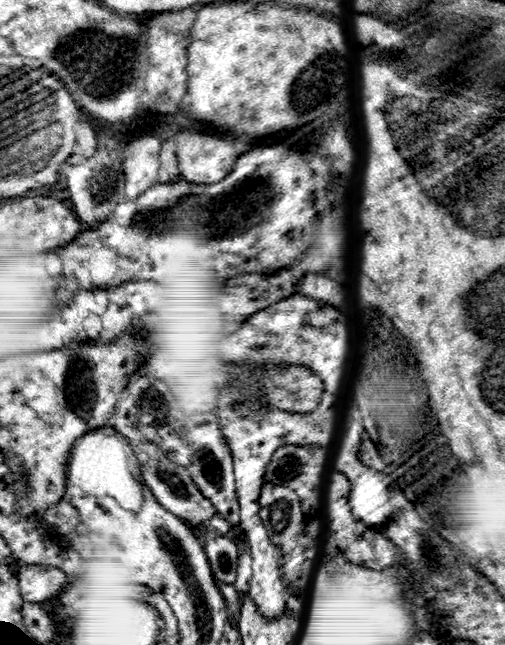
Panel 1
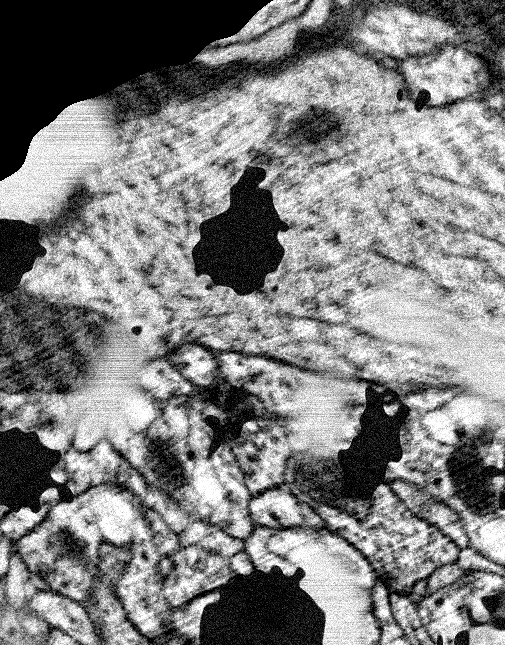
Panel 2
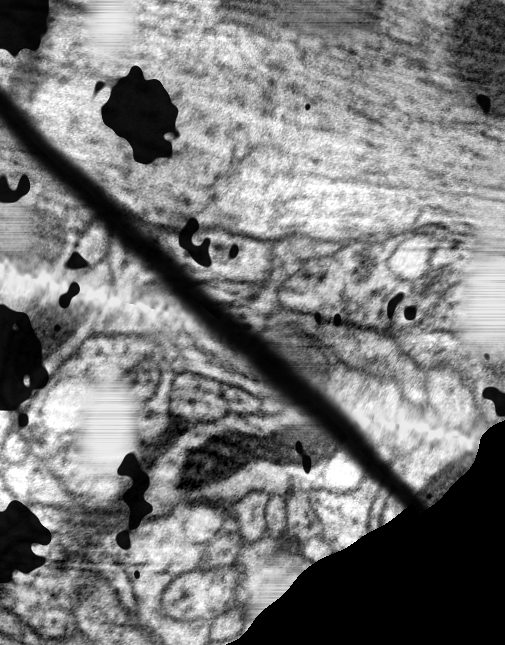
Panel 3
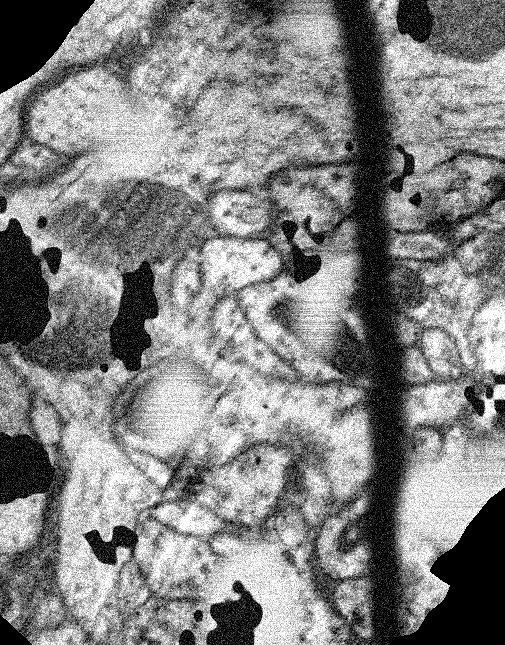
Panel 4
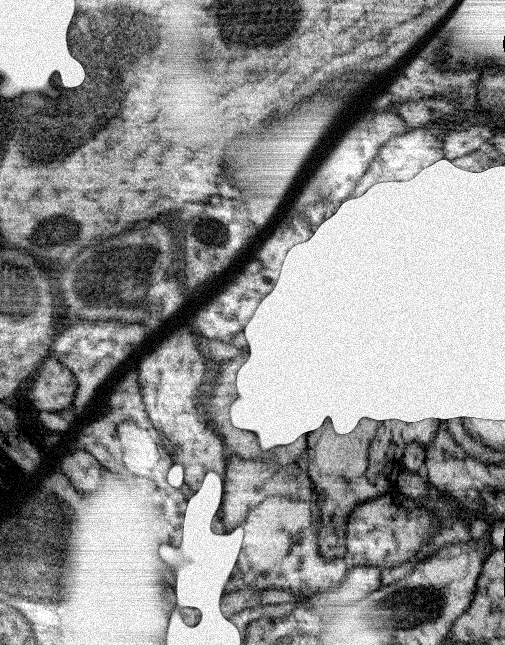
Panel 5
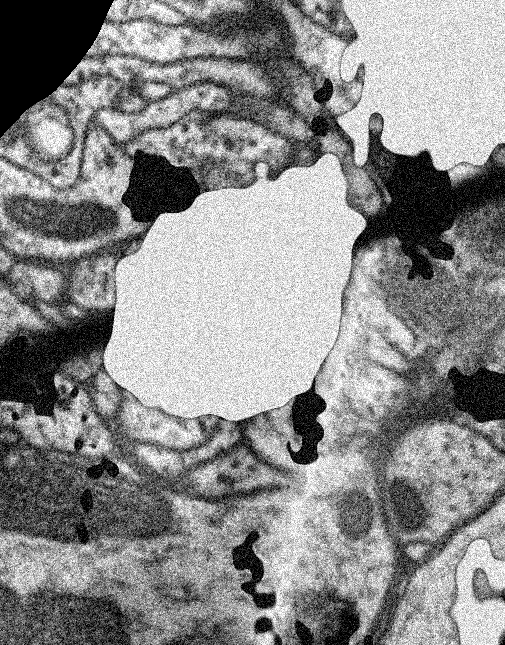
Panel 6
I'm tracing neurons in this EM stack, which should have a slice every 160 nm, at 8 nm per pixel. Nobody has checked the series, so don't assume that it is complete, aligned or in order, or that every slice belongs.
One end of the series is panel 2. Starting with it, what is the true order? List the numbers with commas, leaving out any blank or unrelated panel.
2, 3, 4, 6, 1, 5

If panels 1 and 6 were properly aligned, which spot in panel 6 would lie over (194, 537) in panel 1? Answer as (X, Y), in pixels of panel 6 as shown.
(97, 262)

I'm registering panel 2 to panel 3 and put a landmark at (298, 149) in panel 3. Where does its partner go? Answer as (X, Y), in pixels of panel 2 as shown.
(337, 282)

